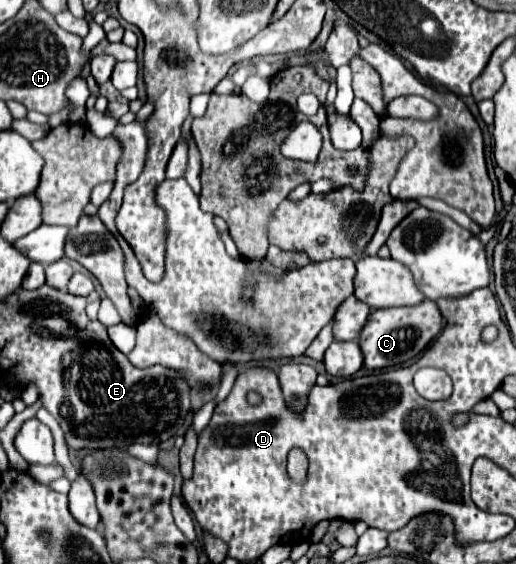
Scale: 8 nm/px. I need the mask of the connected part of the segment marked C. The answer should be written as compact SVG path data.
M426 299L414 307L396 309L376 309L368 315L368 323L360 333L360 347L364 353L364 365L368 369L384 369L392 365L402 365L412 357L420 355L432 339L442 331L442 315L434 301Z

